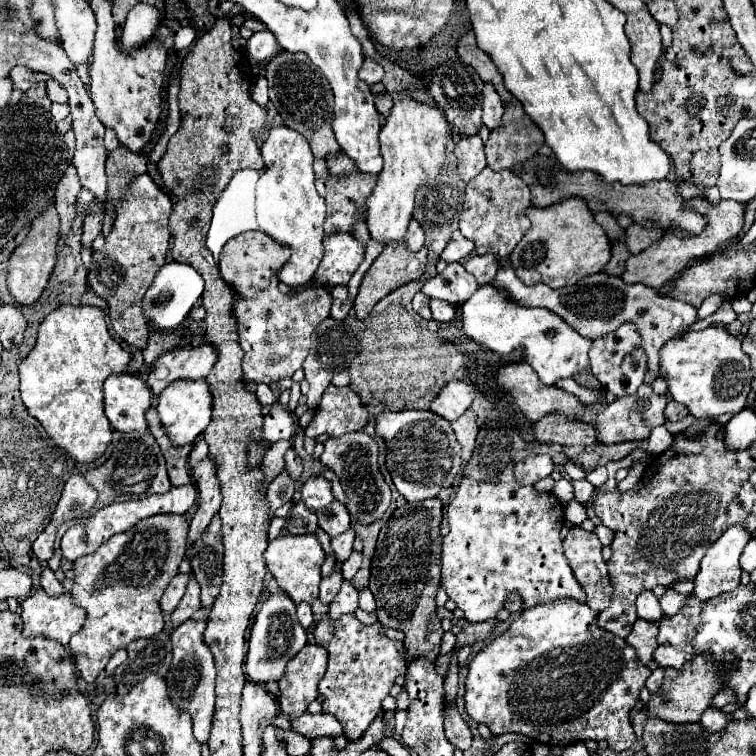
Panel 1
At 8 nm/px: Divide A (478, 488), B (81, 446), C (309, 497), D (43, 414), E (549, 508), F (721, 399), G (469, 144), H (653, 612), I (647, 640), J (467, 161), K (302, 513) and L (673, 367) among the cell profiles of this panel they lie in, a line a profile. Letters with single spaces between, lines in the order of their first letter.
A E
B D
C
F L
G J
H
I
K

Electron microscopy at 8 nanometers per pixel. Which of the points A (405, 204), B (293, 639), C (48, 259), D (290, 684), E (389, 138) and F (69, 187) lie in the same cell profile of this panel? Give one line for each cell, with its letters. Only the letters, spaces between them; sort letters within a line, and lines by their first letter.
A E
B
C
D
F

